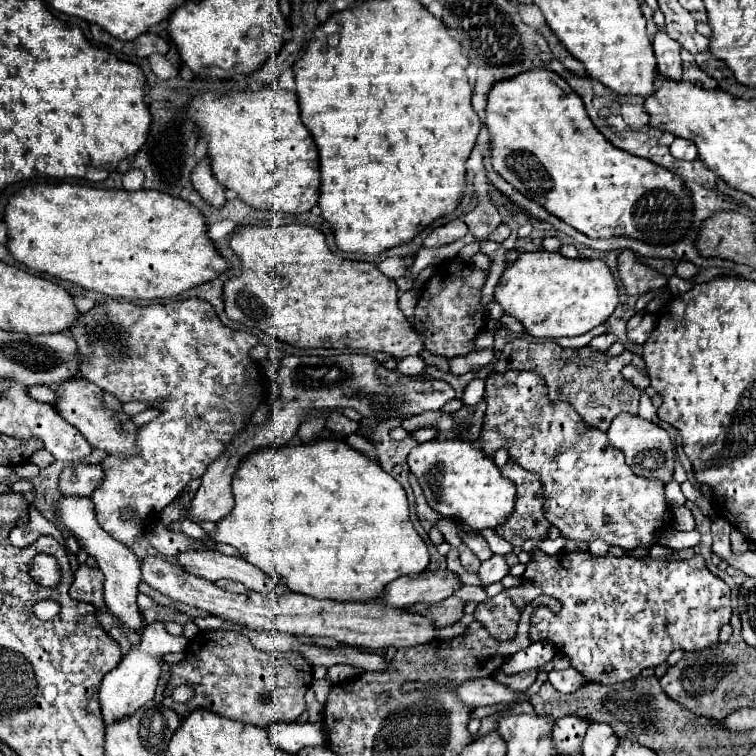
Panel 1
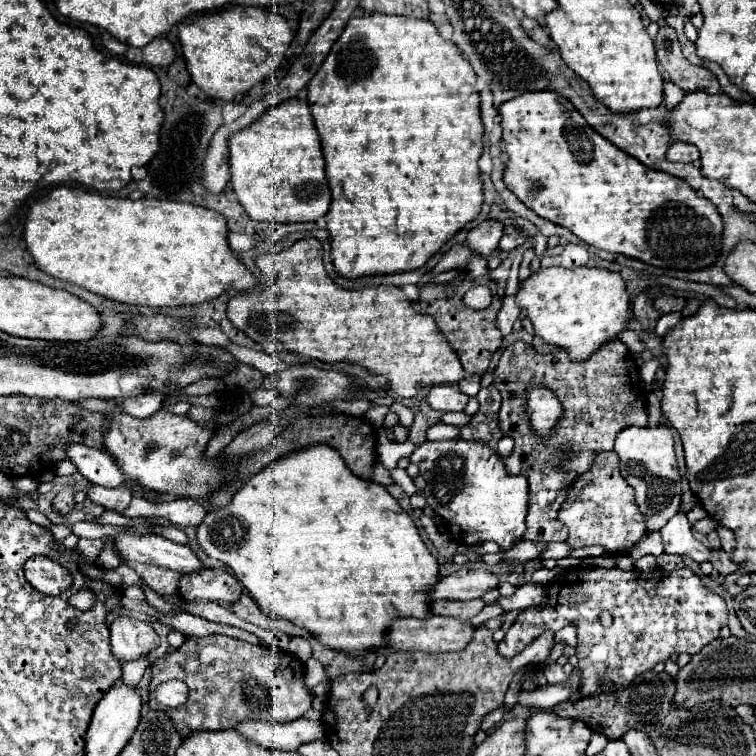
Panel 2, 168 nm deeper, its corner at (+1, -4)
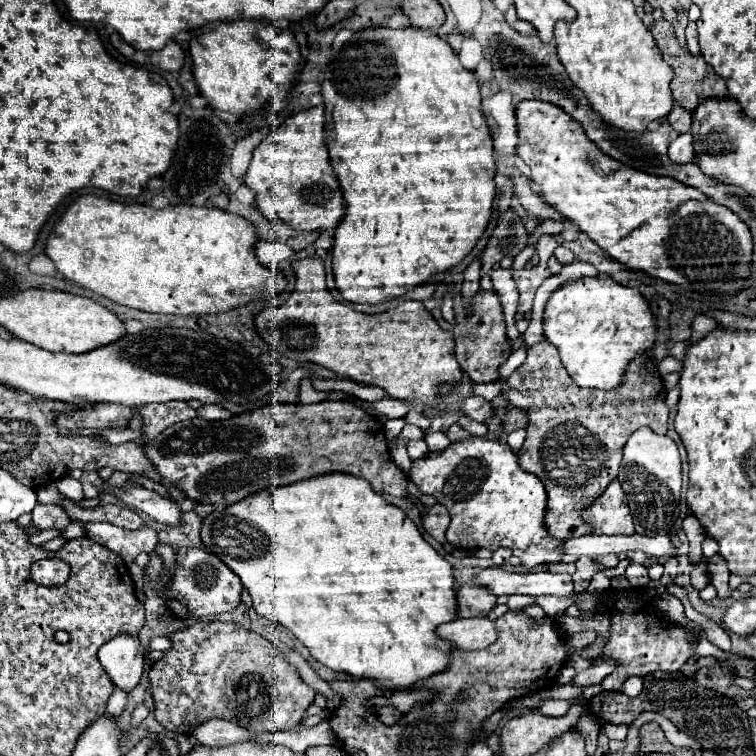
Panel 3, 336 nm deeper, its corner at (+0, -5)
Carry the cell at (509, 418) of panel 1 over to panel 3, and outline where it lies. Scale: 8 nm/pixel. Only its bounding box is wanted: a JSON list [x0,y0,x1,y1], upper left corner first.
[581,480,635,534]

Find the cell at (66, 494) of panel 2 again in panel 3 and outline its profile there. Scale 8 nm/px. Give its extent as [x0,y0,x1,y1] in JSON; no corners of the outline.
[33,504,71,530]

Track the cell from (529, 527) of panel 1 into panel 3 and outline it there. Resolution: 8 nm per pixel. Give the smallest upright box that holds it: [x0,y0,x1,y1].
[501,340,669,540]

